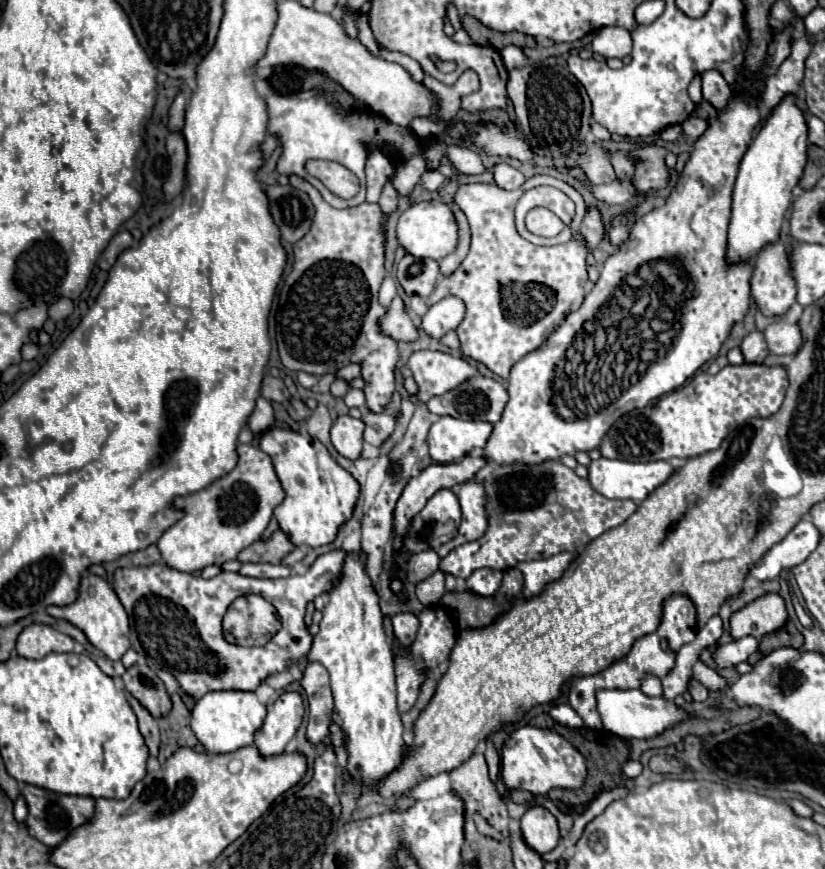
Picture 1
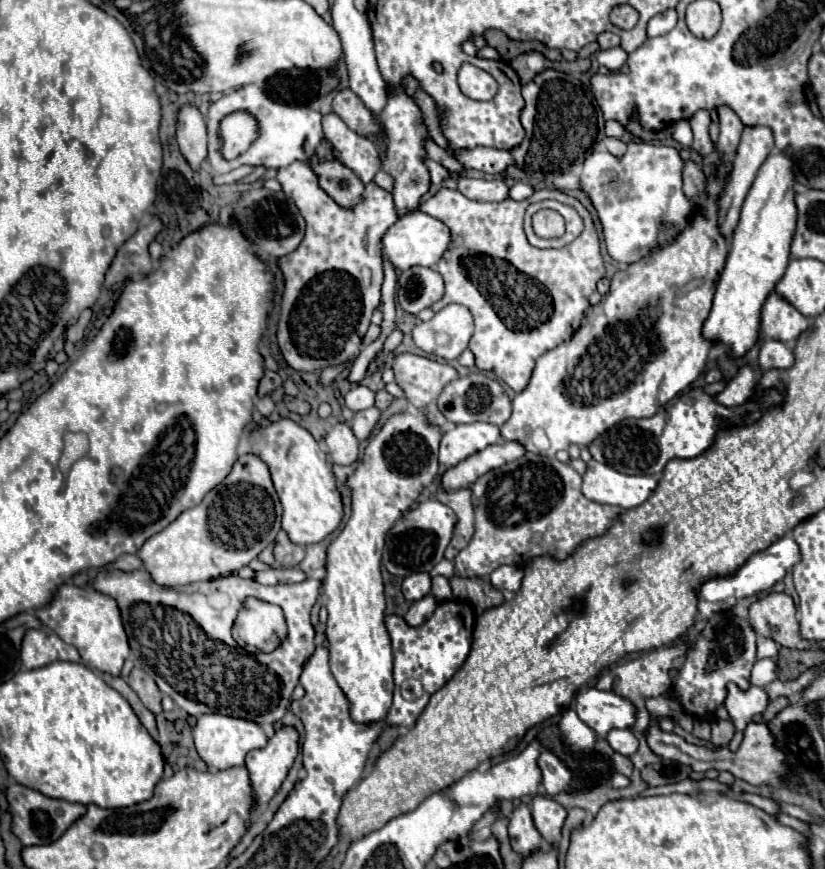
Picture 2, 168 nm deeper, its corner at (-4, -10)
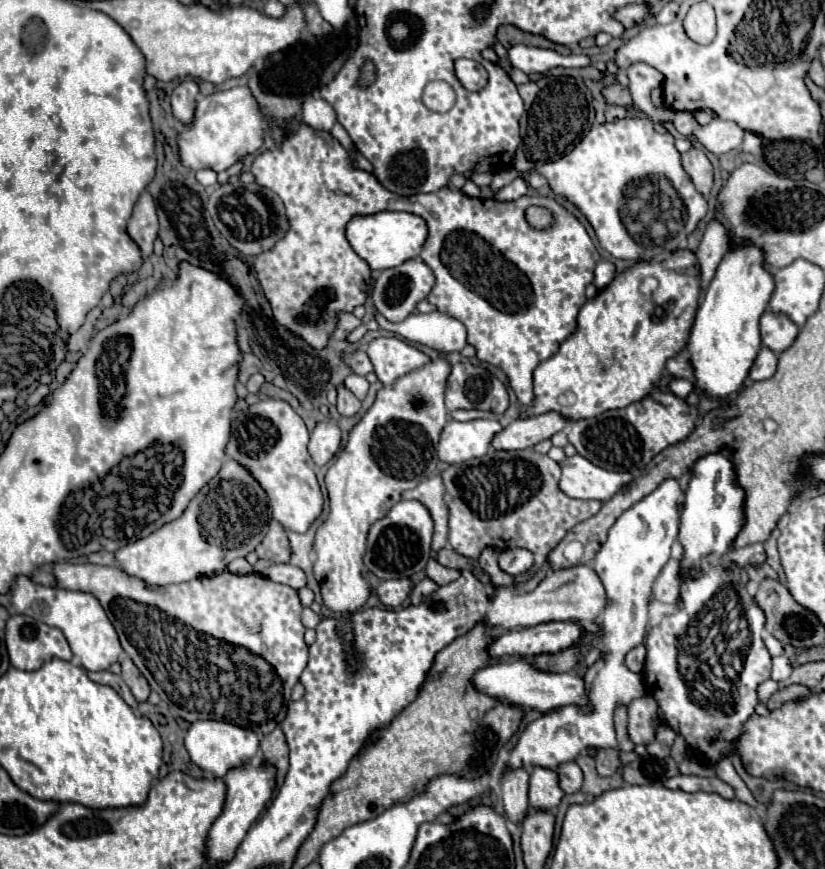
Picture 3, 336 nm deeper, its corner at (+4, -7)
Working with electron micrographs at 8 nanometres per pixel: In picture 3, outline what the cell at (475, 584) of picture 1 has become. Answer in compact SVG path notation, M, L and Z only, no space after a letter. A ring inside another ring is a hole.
M508 549L500 553L498 565L508 575L520 575L534 567L534 555L526 549Z

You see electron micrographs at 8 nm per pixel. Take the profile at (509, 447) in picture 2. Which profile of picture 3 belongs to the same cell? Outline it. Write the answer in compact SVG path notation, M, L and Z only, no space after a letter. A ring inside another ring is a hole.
M544 413L540 417L514 419L506 429L502 429L494 439L492 447L496 451L518 451L534 447L536 443L550 439L554 433L564 429L568 421L558 413Z

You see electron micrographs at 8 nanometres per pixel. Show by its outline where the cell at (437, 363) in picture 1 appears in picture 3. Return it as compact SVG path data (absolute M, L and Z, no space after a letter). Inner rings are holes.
M398 337L374 339L368 345L366 353L374 365L378 379L384 385L394 385L398 377L404 377L430 363L428 355L424 355L422 351L418 351L416 347L408 345Z

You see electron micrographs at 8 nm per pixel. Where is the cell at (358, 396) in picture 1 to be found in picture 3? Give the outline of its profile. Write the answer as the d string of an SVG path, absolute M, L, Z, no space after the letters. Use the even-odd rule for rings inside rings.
M348 375L346 379L344 379L344 387L348 389L348 391L352 391L360 401L366 397L366 393L368 393L368 387L370 387L370 383L364 379L364 377L360 377L360 375Z

